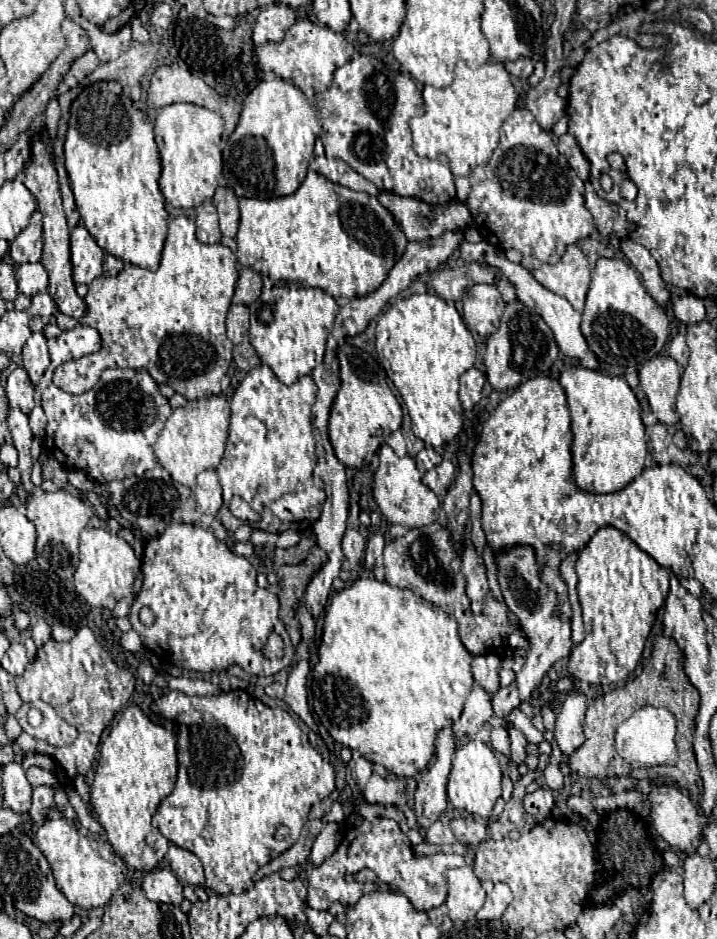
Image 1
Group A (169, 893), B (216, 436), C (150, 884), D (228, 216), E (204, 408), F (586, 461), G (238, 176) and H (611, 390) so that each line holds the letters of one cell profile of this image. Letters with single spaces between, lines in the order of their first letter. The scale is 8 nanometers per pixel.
A C
B E
D
F H
G

